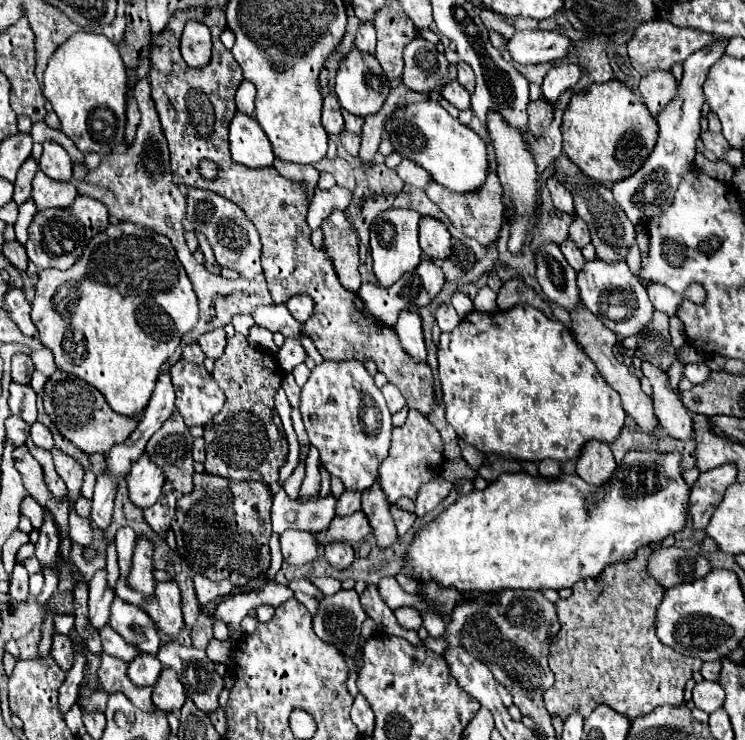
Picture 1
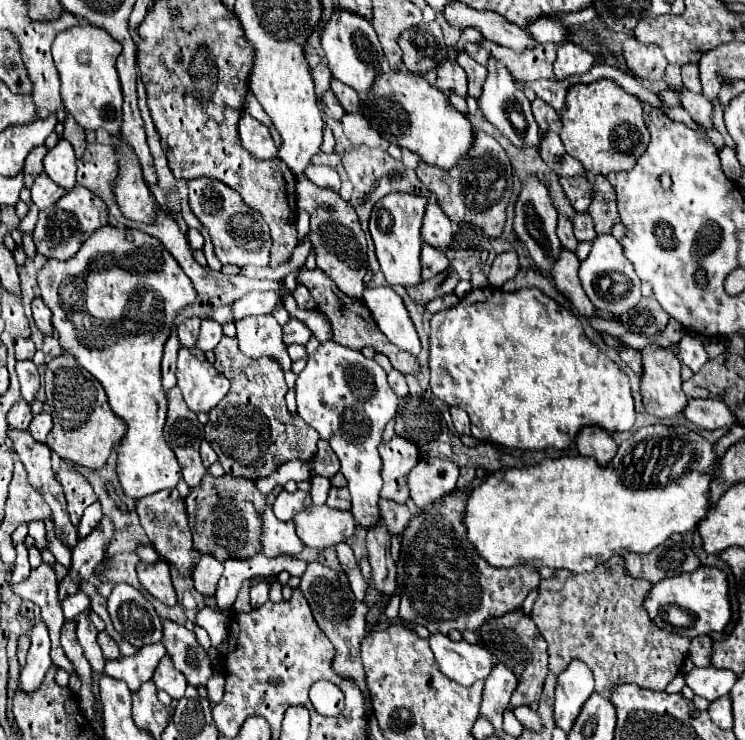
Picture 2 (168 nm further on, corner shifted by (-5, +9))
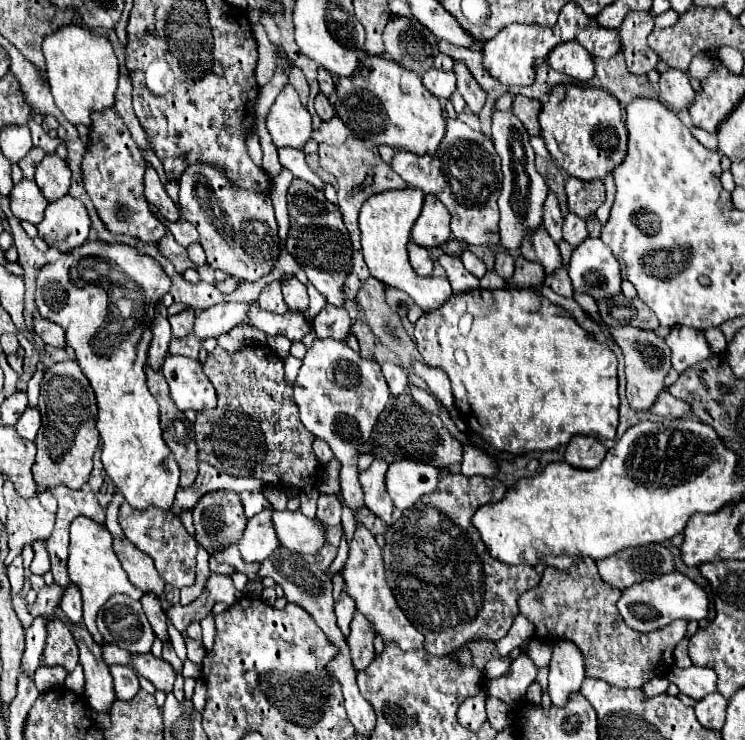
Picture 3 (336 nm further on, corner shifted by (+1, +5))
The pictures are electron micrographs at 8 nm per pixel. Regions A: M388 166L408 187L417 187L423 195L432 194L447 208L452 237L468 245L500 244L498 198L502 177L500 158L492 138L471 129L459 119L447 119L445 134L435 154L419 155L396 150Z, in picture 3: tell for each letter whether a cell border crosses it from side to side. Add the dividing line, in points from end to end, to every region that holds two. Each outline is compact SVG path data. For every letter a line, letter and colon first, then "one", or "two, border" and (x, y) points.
A: one

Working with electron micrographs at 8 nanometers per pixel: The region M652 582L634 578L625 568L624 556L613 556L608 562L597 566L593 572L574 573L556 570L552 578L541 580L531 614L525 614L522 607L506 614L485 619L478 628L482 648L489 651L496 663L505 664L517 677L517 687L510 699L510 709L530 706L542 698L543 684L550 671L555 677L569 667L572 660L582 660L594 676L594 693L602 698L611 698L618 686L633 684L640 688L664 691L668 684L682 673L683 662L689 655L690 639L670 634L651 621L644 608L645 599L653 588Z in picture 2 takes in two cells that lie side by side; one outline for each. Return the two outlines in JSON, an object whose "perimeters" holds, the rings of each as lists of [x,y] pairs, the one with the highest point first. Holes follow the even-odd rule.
{"perimeters":[[[[613,556],[608,562],[597,566],[593,572],[574,573],[556,570],[552,578],[541,580],[531,618],[541,636],[548,644],[548,670],[559,677],[572,660],[582,660],[594,676],[594,693],[611,698],[618,686],[633,684],[640,688],[664,691],[668,684],[682,673],[683,662],[689,655],[690,639],[670,634],[651,621],[644,608],[645,599],[653,588],[652,582],[634,578],[625,568],[624,556]]],[[[522,607],[510,610],[506,614],[485,619],[478,633],[483,642],[481,647],[492,654],[496,663],[505,664],[517,677],[517,687],[511,696],[509,708],[530,706],[536,700],[539,701],[549,672],[549,653],[547,641],[541,636],[531,615],[525,614]]]]}

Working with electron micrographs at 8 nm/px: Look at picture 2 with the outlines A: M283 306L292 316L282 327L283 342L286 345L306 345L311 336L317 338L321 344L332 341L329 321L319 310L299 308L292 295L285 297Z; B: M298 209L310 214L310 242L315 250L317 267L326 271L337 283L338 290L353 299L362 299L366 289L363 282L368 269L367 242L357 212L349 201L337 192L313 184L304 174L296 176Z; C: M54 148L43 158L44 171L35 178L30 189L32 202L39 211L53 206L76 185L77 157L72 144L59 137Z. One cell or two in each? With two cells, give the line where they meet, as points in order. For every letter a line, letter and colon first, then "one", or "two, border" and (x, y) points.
A: two, border (292, 317), (295, 316), (312, 335)
B: one
C: two, border (43, 171), (56, 182), (67, 191)

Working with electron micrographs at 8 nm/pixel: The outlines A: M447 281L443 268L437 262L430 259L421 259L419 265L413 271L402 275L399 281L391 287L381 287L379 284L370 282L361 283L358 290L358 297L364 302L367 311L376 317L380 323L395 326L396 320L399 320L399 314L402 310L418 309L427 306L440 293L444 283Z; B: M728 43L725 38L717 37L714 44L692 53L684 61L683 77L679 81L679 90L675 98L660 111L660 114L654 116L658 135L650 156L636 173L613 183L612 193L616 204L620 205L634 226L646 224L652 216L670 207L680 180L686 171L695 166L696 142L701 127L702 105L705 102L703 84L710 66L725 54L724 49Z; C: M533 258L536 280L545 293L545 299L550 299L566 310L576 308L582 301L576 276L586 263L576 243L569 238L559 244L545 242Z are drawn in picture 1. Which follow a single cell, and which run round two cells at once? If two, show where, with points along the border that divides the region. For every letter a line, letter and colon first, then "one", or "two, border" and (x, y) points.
A: one
B: one
C: two, border (559, 244), (561, 253), (576, 272)

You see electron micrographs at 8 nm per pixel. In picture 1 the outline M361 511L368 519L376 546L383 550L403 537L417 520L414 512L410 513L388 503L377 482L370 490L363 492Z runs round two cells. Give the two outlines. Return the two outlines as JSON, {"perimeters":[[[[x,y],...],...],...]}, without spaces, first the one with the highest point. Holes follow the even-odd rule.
{"perimeters":[[[[376,482],[370,490],[363,492],[361,511],[368,519],[376,546],[383,550],[399,539],[389,508],[390,503],[382,493],[379,483]]],[[[390,504],[390,513],[392,514],[393,522],[395,523],[396,532],[399,537],[403,537],[407,531],[413,527],[413,523],[417,520],[417,515],[414,512],[408,512],[398,508],[395,504]]]]}

